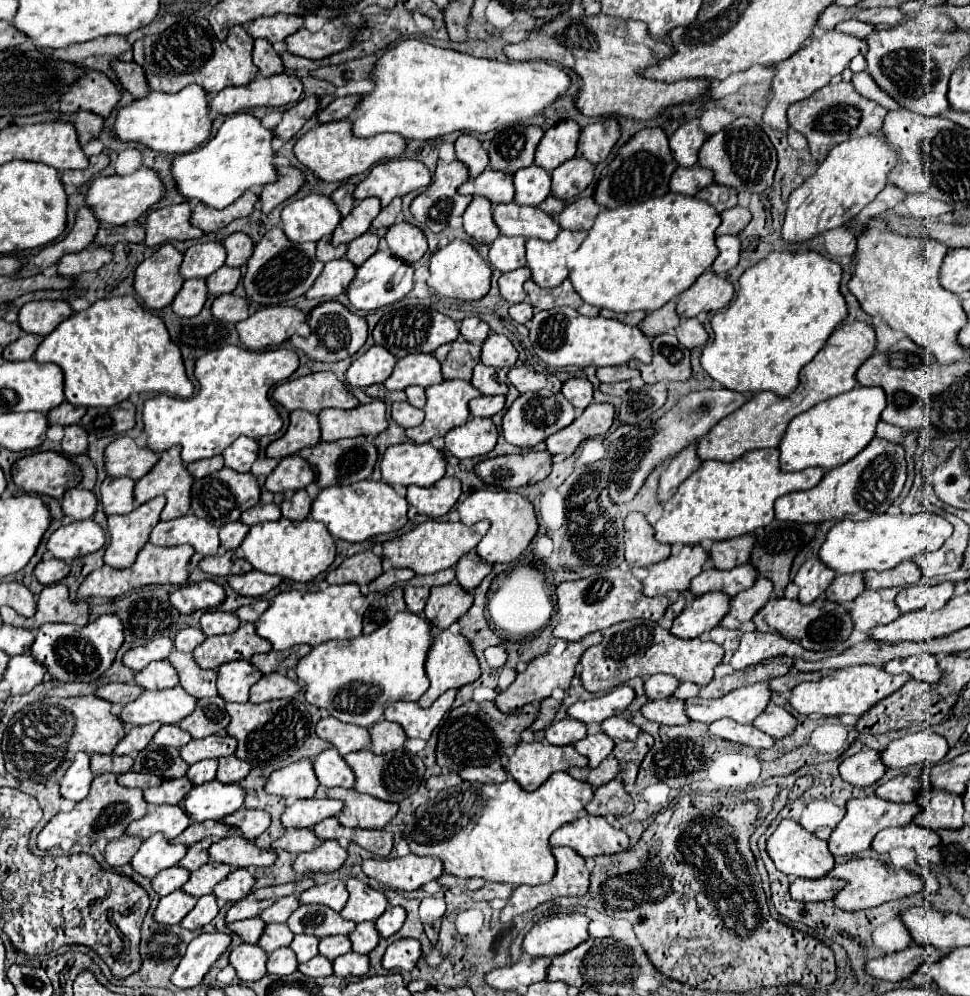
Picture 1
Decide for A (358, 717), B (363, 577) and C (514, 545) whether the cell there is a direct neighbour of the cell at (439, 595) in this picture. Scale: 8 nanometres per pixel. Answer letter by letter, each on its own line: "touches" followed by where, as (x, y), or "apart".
A: touches (429, 621)
B: apart
C: apart

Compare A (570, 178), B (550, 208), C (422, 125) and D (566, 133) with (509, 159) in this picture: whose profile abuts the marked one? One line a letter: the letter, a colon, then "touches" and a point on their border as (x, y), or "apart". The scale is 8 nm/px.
A: apart
B: apart
C: touches (510, 127)
D: touches (536, 147)

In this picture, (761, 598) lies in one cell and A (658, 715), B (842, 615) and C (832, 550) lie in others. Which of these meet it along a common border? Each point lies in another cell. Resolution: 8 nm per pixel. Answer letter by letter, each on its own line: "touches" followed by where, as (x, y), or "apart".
A: apart
B: touches (763, 606)
C: apart

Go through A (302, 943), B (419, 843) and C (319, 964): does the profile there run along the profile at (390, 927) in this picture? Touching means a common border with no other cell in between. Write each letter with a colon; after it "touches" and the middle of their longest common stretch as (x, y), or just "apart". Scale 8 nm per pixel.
A: apart
B: apart
C: apart

